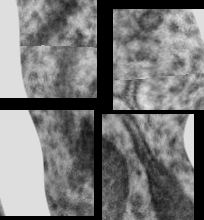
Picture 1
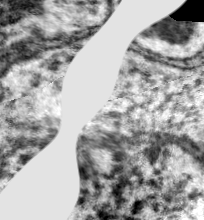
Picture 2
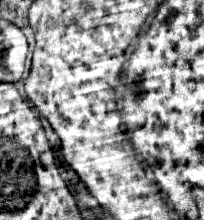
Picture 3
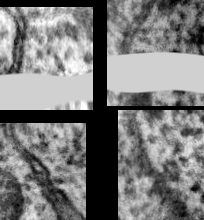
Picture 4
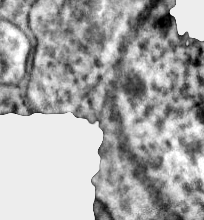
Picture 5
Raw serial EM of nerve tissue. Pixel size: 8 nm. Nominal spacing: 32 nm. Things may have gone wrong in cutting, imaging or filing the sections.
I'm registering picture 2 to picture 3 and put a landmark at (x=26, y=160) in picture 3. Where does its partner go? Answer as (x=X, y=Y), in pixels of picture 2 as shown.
(x=5, y=16)

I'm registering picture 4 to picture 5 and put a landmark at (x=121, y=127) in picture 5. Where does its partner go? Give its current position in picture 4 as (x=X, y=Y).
(x=138, y=141)

